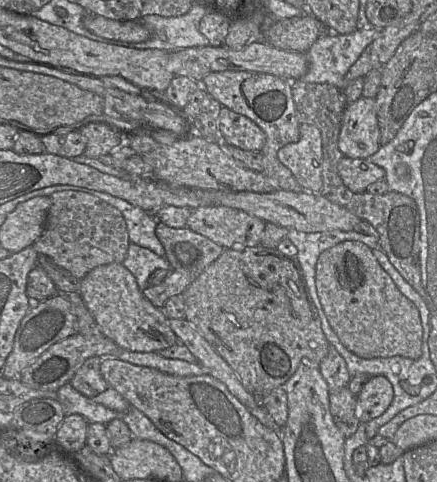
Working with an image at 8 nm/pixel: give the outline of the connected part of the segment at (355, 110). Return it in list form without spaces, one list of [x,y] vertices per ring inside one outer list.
[[[360,97],[347,104],[343,112],[338,138],[338,148],[341,153],[348,158],[369,159],[380,147],[380,130],[374,98]]]

